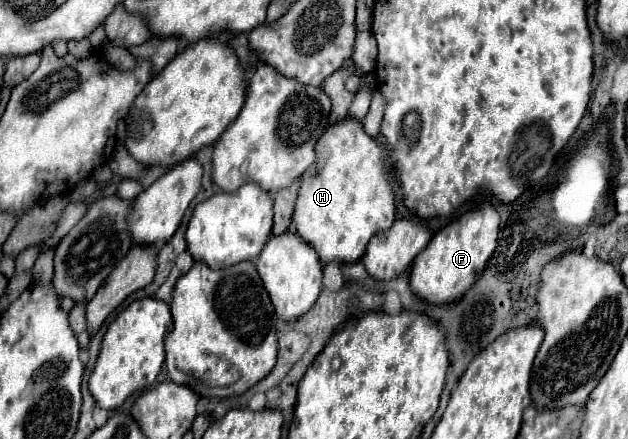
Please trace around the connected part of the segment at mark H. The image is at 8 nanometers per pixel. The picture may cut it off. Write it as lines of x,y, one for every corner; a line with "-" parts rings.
354,117
334,123
318,139
316,163
302,175
292,221
296,233
318,251
322,263
358,261
370,237
394,223
394,177
386,169
386,157
386,147
366,135

